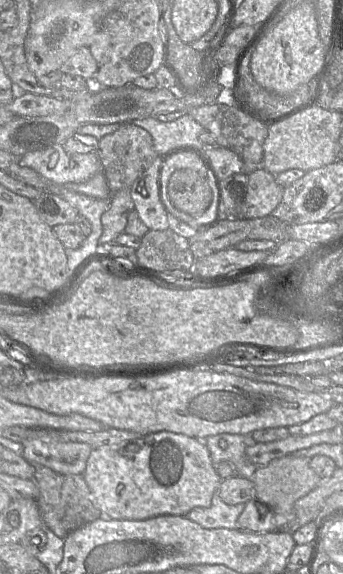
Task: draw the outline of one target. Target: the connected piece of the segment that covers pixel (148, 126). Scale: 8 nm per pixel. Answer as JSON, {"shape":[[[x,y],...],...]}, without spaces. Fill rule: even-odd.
{"shape":[[[189,114],[170,122],[147,117],[123,123],[132,123],[148,131],[159,156],[164,153],[168,156],[174,155],[184,149],[196,149],[202,152],[206,150],[206,146],[199,139],[200,134],[206,130]]]}

